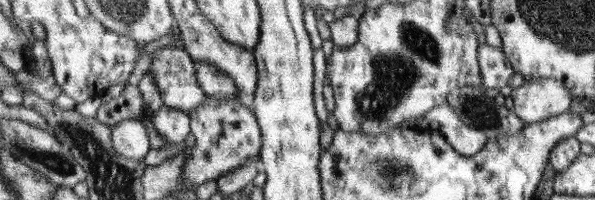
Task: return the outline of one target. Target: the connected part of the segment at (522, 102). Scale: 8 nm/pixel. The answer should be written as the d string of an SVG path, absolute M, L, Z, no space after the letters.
M554 78L530 80L510 94L515 113L527 123L546 121L568 112L574 97L563 81Z

